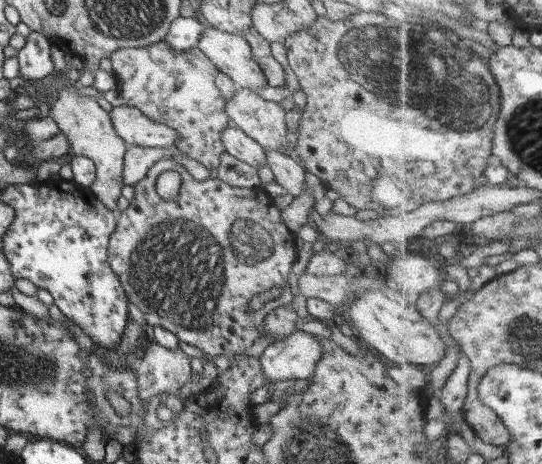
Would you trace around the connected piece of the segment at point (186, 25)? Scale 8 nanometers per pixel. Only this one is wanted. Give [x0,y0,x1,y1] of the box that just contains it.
[163,17,205,51]

